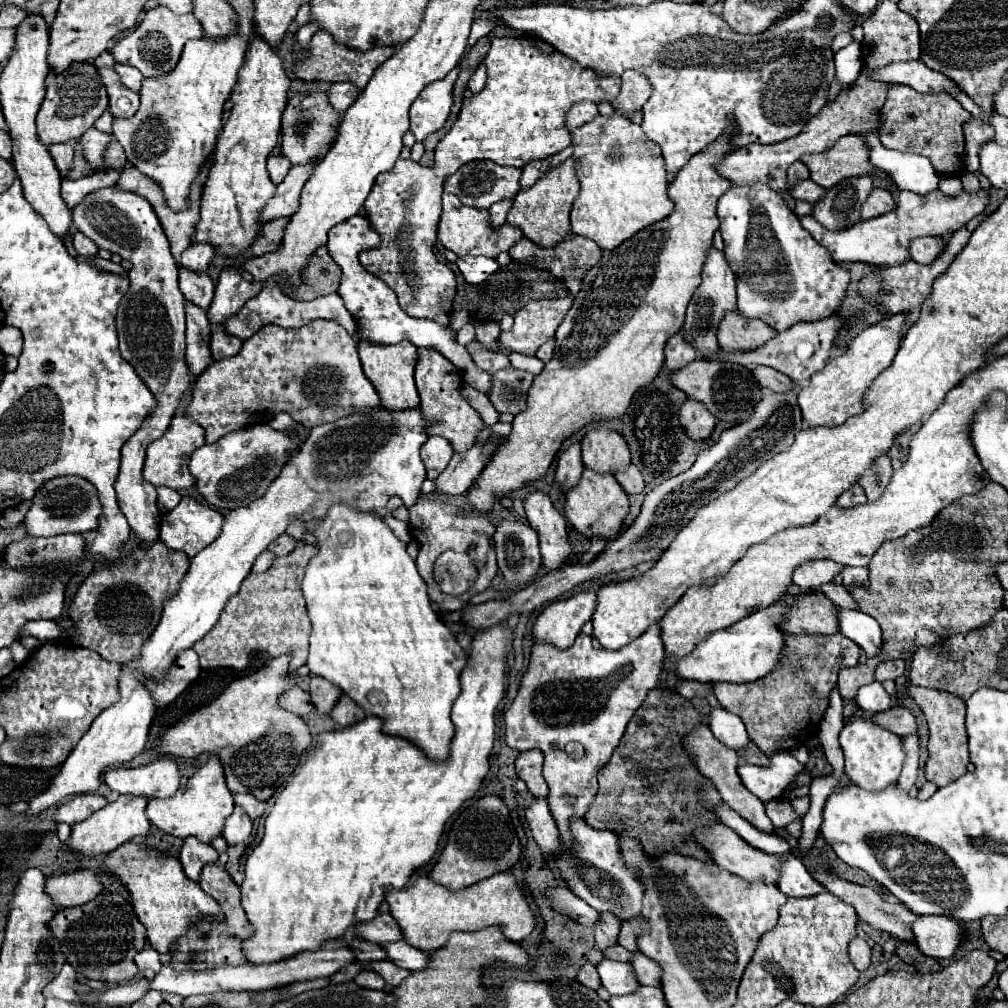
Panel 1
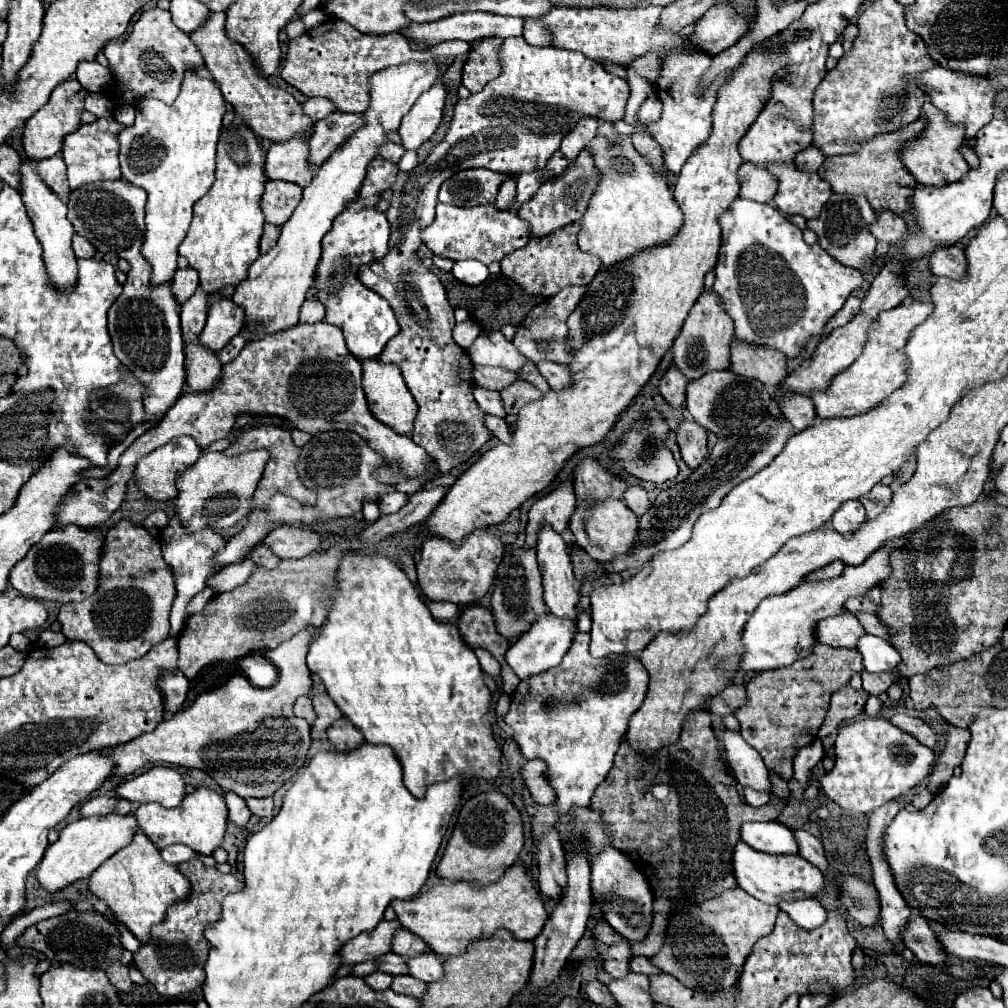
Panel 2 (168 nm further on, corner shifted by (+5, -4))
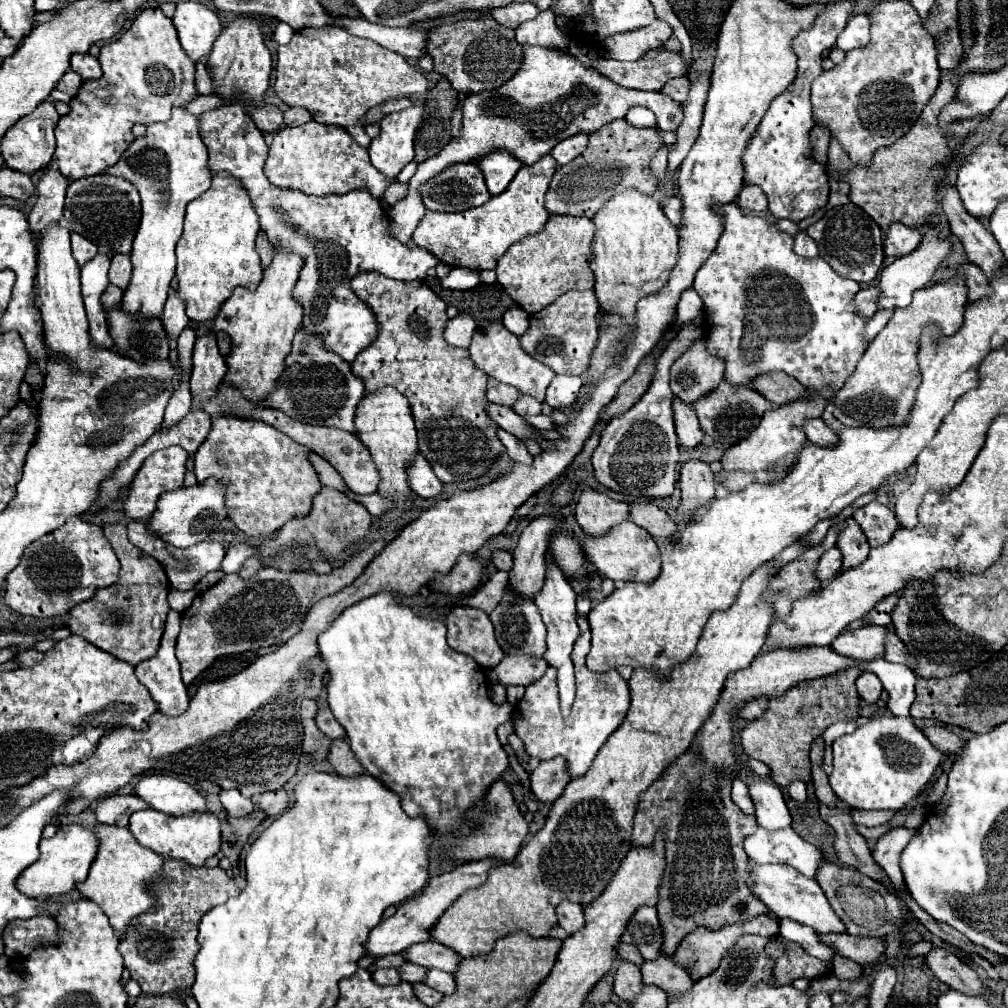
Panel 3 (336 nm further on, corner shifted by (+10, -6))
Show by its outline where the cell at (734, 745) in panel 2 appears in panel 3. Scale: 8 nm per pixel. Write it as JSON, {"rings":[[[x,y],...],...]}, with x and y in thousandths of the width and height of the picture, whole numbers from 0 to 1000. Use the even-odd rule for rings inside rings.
{"rings":[[[752,774],[742,782],[744,782],[744,790],[748,794],[748,800],[750,800],[752,819],[762,821],[764,825],[774,823],[774,821],[784,821],[786,812],[780,802],[778,790],[770,778]]]}

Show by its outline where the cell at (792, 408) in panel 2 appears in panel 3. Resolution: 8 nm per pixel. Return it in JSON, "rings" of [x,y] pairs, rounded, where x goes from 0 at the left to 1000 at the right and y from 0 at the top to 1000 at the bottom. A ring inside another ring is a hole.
{"rings":[[[808,415],[802,417],[798,421],[798,429],[802,433],[802,437],[806,440],[813,440],[813,442],[821,442],[821,440],[829,440],[829,431],[817,421],[815,415]]]}

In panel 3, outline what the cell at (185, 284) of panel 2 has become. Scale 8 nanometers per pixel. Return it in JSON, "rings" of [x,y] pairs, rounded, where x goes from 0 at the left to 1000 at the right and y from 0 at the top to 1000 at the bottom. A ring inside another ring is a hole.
{"rings":[[[169,290],[167,298],[165,298],[165,306],[163,306],[163,312],[161,312],[161,321],[163,321],[163,327],[167,329],[167,335],[171,339],[175,339],[175,333],[179,333],[181,325],[187,323],[187,313],[185,313],[185,304],[183,300],[173,292]]]}

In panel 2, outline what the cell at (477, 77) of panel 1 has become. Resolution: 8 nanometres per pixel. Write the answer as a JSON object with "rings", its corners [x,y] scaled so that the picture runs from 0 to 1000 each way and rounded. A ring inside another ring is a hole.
{"rings":[[[481,38],[471,40],[467,44],[461,67],[459,67],[459,85],[465,91],[475,91],[485,79],[489,79],[497,71],[497,63],[493,60],[493,46],[497,38]]]}

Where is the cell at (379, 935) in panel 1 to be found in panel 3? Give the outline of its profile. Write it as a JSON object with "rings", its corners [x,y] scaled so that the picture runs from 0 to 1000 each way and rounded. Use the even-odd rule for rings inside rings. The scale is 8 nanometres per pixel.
{"rings":[[[431,933],[411,937],[405,942],[401,942],[399,946],[411,956],[417,956],[417,958],[423,958],[423,960],[435,960],[435,962],[440,962],[440,964],[446,964],[446,966],[452,964],[454,956],[458,952],[448,940],[435,937]]]}

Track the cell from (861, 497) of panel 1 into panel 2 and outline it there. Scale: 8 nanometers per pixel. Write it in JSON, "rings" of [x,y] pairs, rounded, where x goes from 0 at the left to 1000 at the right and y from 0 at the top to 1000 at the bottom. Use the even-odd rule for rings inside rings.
{"rings":[[[842,496],[826,510],[824,520],[834,530],[844,530],[852,524],[852,520],[858,518],[858,504],[852,496]]]}

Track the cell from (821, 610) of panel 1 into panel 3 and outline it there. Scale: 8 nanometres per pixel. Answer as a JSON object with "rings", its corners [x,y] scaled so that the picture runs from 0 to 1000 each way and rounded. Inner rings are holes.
{"rings":[[[857,621],[847,627],[835,627],[825,643],[837,651],[845,651],[849,655],[865,655],[877,651],[879,643],[879,623],[875,621]]]}

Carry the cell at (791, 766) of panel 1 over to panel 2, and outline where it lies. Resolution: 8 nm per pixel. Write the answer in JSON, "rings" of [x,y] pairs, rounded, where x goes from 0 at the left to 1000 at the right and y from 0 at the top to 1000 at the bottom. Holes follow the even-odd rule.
{"rings":[[[739,782],[739,794],[743,800],[759,800],[763,796],[763,786],[753,786],[753,784],[747,784],[747,782]]]}

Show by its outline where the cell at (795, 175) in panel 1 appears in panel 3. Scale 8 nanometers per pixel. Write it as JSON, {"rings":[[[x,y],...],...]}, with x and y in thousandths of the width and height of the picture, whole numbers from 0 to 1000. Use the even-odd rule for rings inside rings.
{"rings":[[[810,123],[804,131],[804,139],[806,139],[806,147],[810,147],[810,161],[819,163],[819,151],[821,151],[821,141],[823,141],[823,131],[821,127]]]}

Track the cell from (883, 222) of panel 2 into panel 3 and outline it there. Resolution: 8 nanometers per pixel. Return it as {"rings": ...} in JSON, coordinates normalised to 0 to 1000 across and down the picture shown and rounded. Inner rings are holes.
{"rings":[[[885,222],[879,232],[877,250],[879,254],[893,256],[897,252],[907,250],[913,240],[915,240],[915,232],[909,226],[901,226],[897,222]]]}

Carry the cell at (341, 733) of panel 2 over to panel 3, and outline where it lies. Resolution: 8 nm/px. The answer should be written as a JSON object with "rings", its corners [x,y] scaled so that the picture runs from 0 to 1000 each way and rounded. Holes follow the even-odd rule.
{"rings":[[[331,734],[329,742],[327,742],[327,750],[325,750],[327,758],[331,760],[331,764],[339,770],[355,770],[361,768],[361,762],[357,760],[357,756],[353,754],[353,750],[349,748],[347,740],[343,734]]]}

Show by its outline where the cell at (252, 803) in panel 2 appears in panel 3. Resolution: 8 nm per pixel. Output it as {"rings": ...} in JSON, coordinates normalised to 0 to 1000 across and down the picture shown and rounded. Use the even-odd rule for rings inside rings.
{"rings":[[[274,784],[274,786],[262,786],[252,790],[252,796],[258,798],[258,802],[266,808],[266,810],[278,810],[282,804],[286,804],[288,800],[288,792],[282,784]]]}

